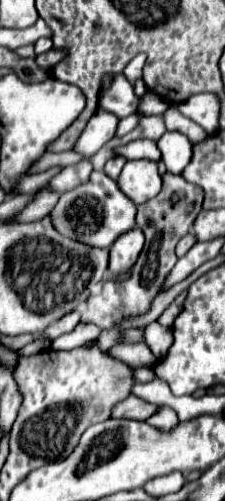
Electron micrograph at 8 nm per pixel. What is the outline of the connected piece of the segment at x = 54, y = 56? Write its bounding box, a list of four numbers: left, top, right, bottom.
[36,49,68,69]

